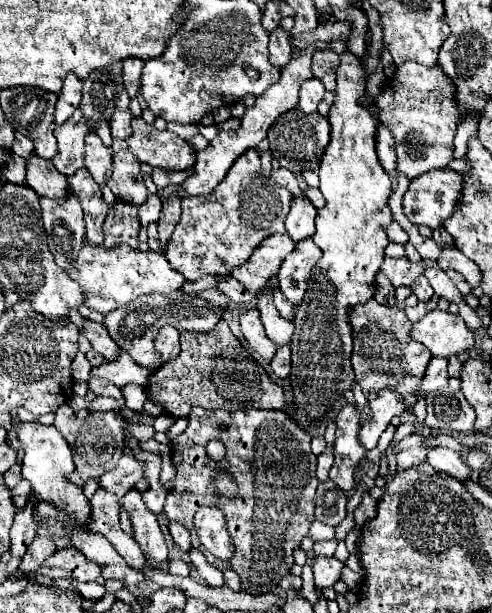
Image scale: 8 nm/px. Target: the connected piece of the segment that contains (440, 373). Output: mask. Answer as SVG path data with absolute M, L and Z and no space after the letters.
M432 357L428 363L428 369L424 373L424 381L420 383L422 395L428 395L448 383L448 371L446 371L446 359L444 357Z

